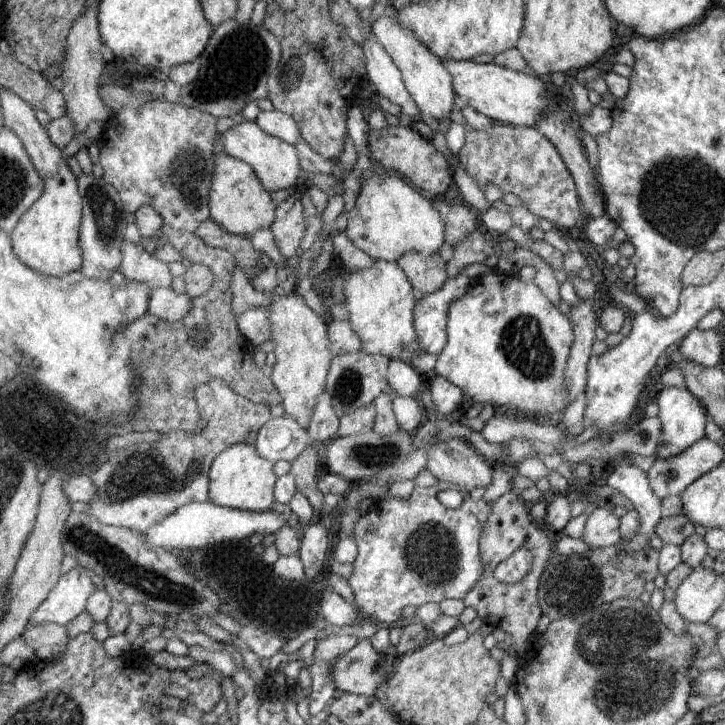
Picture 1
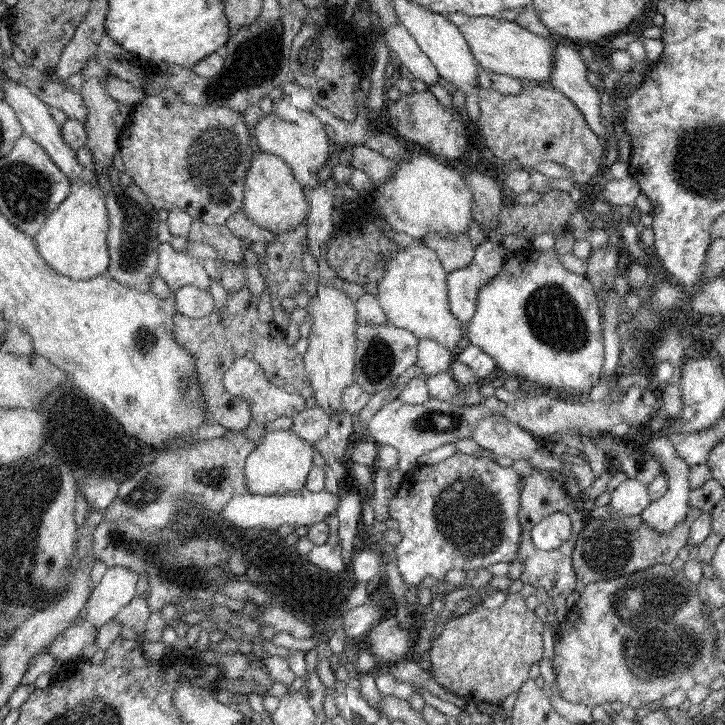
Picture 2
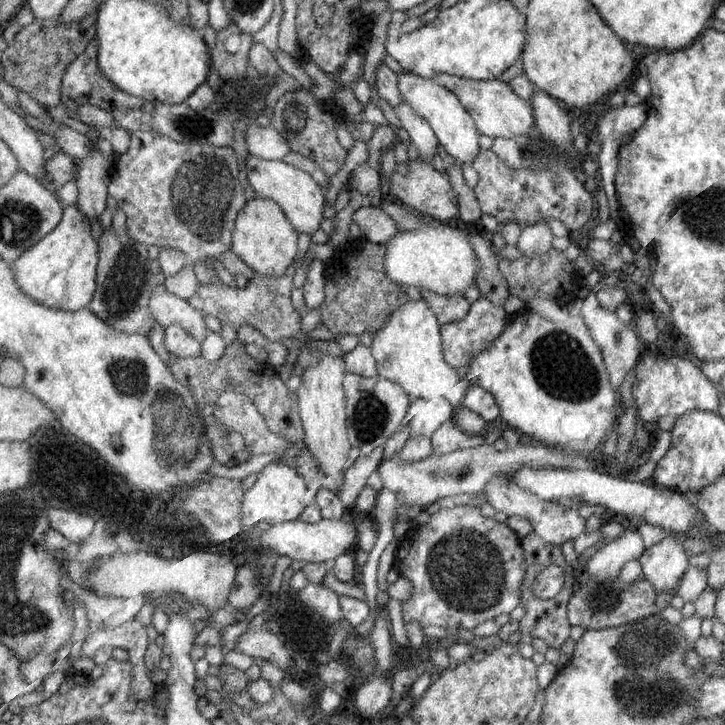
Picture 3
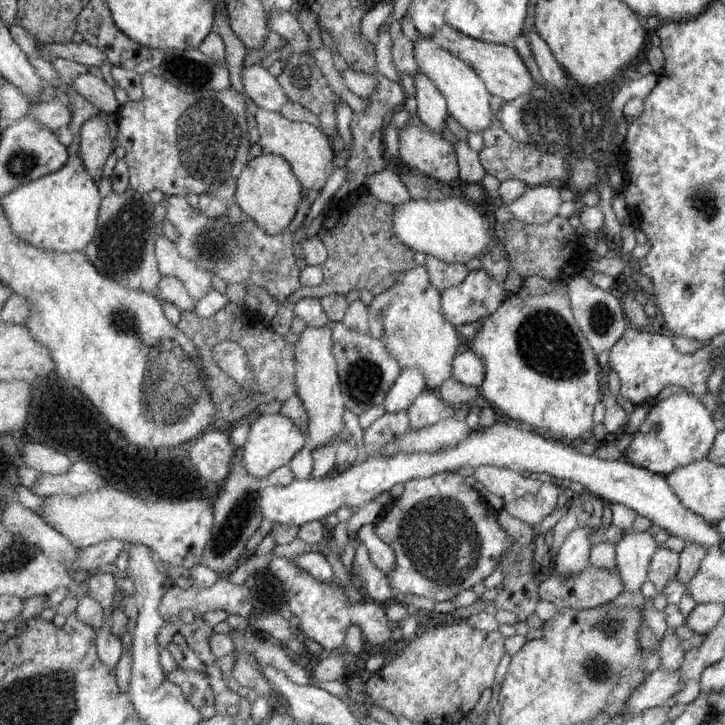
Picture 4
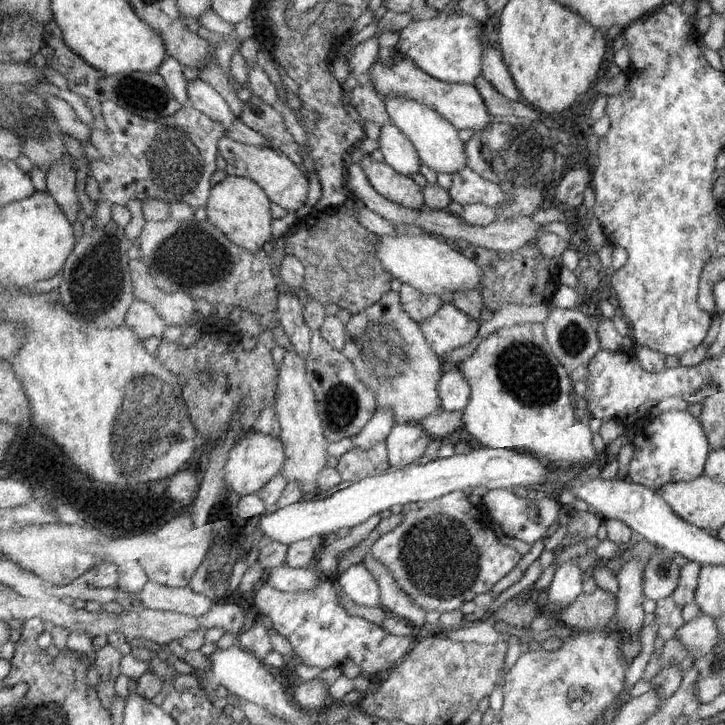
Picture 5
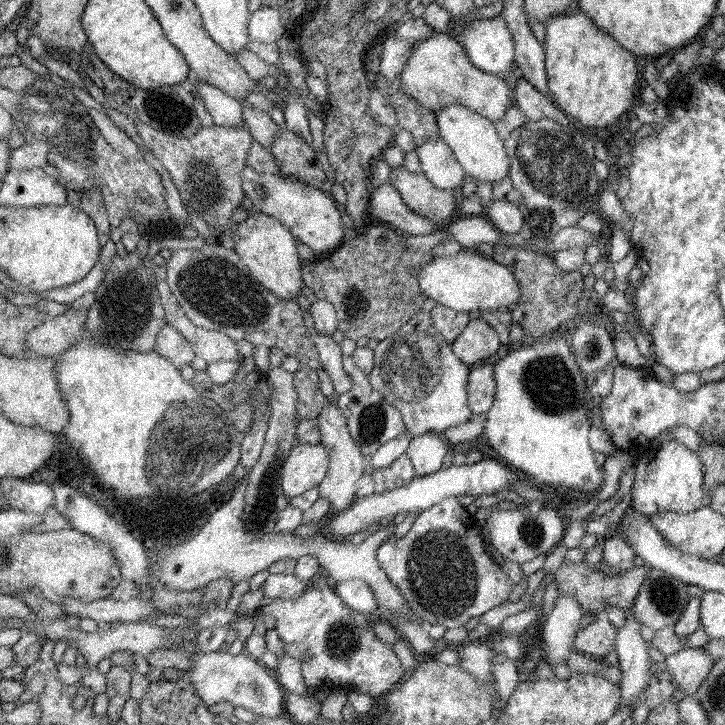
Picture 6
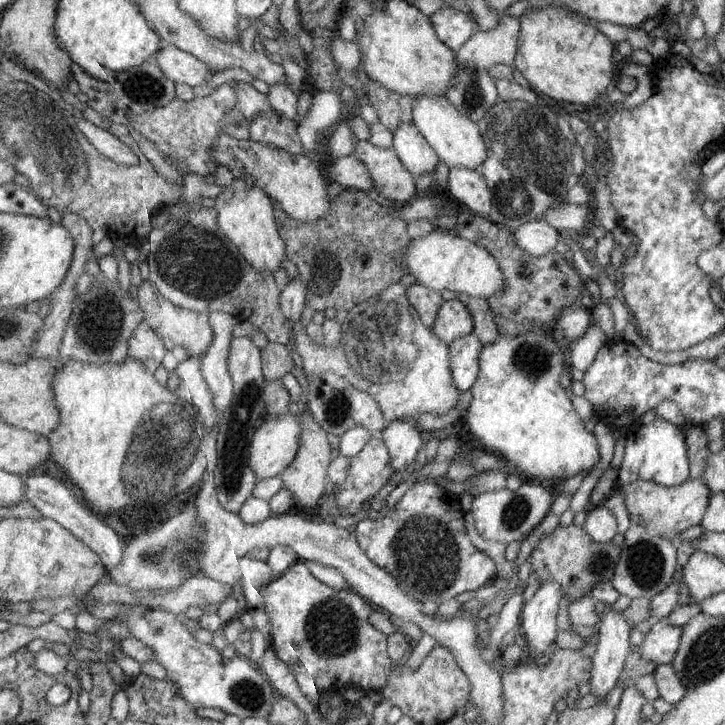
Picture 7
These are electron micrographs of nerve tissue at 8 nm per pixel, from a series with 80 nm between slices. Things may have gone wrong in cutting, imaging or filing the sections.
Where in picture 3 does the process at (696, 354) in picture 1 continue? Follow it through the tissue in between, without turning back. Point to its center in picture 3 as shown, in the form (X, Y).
(689, 182)

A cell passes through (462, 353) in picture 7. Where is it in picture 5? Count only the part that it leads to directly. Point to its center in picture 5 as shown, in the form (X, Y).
(456, 393)

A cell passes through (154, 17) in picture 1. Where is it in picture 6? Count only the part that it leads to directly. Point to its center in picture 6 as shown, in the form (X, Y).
(128, 38)

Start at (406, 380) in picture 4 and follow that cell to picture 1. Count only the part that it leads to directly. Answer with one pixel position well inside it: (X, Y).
(404, 379)

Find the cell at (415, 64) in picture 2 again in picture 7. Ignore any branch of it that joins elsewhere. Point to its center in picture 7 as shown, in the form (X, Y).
(411, 148)

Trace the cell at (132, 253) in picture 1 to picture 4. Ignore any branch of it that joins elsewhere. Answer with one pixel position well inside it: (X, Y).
(171, 262)

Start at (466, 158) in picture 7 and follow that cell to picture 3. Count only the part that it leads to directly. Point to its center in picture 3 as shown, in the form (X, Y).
(456, 131)

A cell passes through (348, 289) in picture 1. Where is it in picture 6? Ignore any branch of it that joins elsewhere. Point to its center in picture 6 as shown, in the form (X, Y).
(415, 369)

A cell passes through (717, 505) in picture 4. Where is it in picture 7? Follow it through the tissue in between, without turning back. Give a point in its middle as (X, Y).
(666, 512)

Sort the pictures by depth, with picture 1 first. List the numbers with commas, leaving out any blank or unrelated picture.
1, 2, 3, 4, 5, 6, 7

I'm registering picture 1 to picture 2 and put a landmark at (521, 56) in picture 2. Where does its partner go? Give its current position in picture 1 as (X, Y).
(501, 98)

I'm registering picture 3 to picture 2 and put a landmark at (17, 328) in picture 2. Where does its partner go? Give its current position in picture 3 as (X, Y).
(1, 357)

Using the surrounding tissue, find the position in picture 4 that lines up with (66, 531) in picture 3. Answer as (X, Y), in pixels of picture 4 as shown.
(54, 470)

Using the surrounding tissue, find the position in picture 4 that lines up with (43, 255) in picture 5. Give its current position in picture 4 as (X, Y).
(70, 227)

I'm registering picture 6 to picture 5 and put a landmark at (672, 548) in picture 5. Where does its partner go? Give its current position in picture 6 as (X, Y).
(675, 574)

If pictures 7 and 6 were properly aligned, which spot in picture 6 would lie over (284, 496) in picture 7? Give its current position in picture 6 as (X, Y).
(313, 511)

